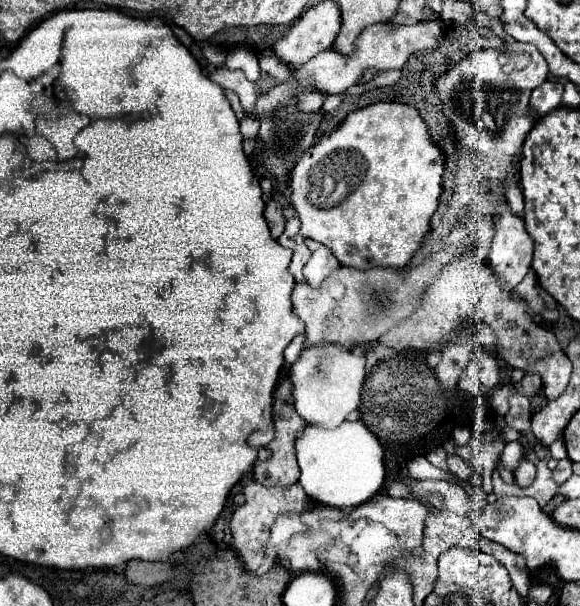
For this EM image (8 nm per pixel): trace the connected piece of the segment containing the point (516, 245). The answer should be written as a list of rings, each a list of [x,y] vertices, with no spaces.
[[[507,207],[507,213],[503,213],[499,225],[495,225],[495,241],[489,261],[495,271],[505,277],[509,289],[513,289],[531,267],[533,241],[523,227],[523,219],[515,215],[511,207]]]

